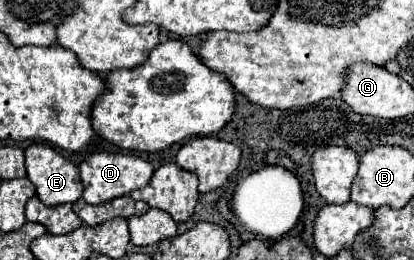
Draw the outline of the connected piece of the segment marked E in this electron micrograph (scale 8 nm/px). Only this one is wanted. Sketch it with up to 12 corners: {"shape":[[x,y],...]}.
{"shape":[[44,143],[26,171],[44,205],[82,197],[78,167]]}

